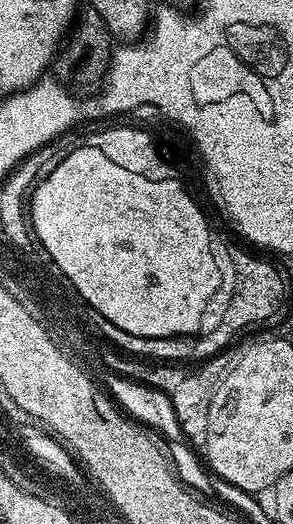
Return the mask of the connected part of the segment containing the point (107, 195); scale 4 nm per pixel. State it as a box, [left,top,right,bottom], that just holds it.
[29,150,215,333]

